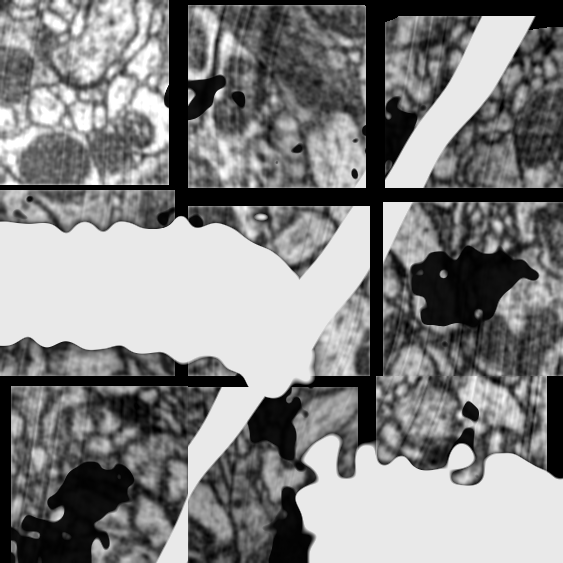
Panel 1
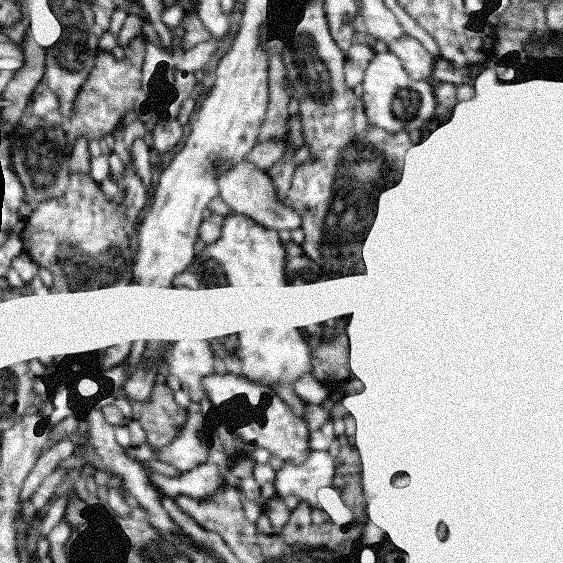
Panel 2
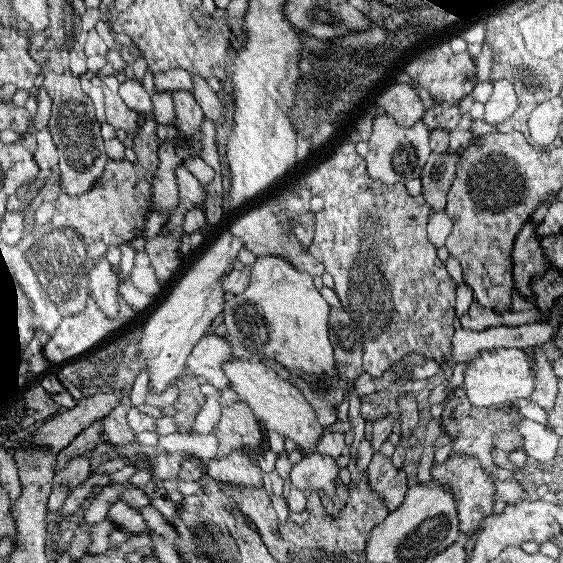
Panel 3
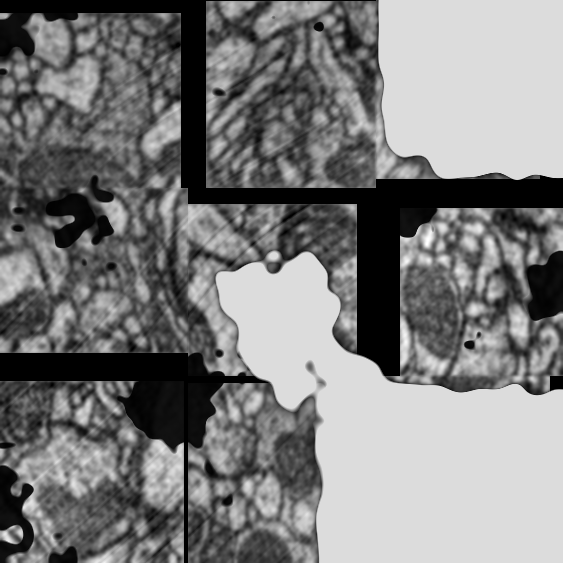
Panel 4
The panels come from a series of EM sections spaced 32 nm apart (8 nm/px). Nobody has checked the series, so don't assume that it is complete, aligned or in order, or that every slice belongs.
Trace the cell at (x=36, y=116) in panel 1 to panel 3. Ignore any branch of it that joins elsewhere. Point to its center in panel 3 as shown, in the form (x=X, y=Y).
(x=503, y=102)

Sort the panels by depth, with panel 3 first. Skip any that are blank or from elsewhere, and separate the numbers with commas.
3, 2, 4, 1

